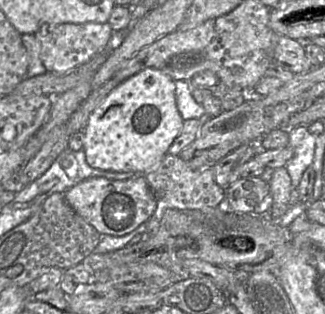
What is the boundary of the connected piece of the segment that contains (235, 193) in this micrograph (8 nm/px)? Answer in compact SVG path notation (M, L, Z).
M238 178L225 190L225 198L218 208L229 213L252 213L268 194L269 182L262 178Z

